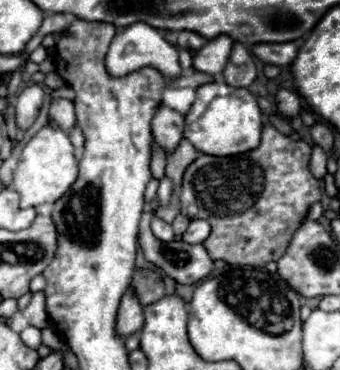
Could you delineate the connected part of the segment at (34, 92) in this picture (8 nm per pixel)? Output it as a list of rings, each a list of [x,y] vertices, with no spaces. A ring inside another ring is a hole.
[[[32,84],[32,86],[26,86],[20,96],[18,96],[18,102],[16,102],[16,124],[18,128],[22,130],[28,130],[36,116],[38,116],[38,110],[42,106],[42,96],[44,96],[44,90],[38,86],[38,84]]]

